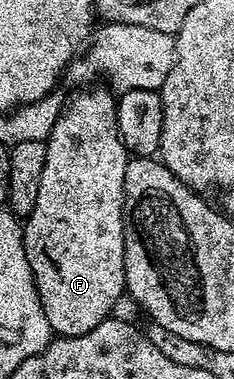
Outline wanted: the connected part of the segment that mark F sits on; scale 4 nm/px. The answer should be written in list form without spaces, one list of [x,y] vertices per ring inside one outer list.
[[[108,87],[105,88],[89,88],[86,92],[79,93],[70,104],[68,101],[67,107],[57,117],[55,126],[45,141],[47,162],[43,162],[43,178],[39,178],[39,198],[35,198],[35,210],[31,210],[23,224],[25,253],[33,271],[39,302],[49,323],[50,333],[57,336],[78,336],[87,334],[87,330],[95,330],[99,322],[110,319],[115,302],[125,292],[125,175],[131,156],[125,151],[117,125],[118,97]]]

